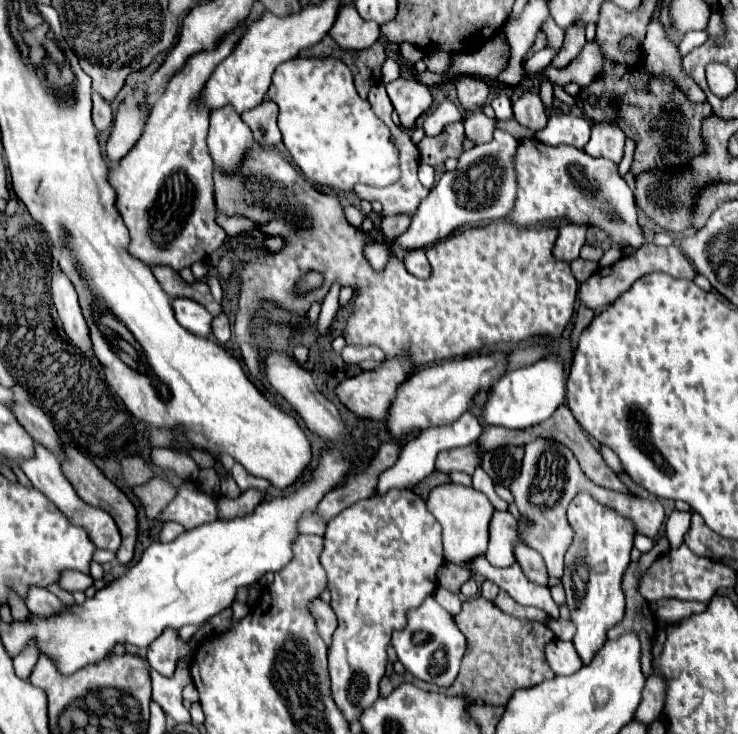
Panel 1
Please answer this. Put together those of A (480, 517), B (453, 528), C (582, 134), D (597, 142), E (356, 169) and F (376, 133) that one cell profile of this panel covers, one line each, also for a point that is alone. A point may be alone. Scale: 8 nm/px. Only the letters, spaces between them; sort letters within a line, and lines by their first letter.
A B
C
D
E F

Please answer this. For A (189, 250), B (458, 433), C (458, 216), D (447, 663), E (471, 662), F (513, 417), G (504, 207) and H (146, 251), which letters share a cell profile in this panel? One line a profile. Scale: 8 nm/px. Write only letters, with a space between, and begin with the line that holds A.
A H
B
C G
D
E
F

